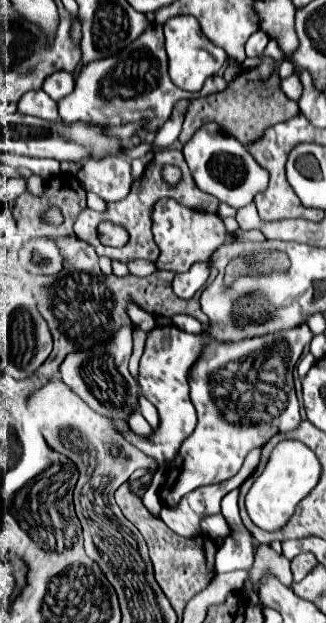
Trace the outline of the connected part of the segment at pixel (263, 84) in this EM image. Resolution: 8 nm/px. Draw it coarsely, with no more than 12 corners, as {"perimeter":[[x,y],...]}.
{"perimeter":[[270,58],[190,100],[180,142],[218,122],[242,144],[300,114]]}

